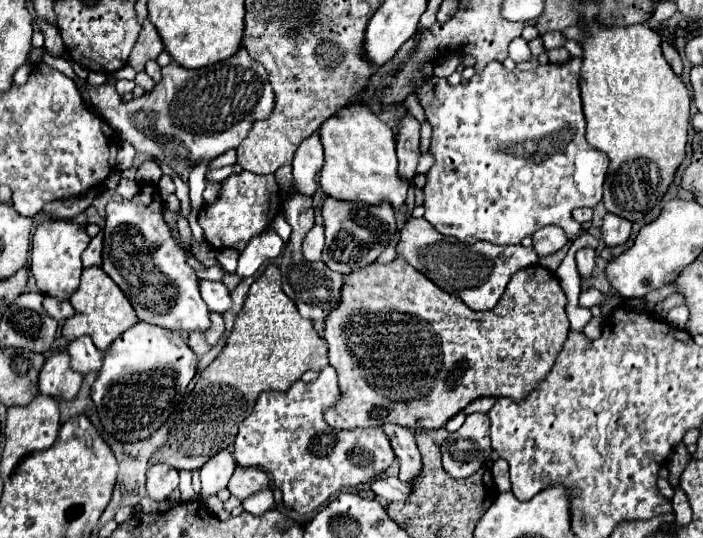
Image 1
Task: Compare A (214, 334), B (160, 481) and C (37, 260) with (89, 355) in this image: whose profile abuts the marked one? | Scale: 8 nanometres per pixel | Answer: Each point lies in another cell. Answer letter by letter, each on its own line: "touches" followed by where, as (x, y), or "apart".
A: apart
B: apart
C: apart

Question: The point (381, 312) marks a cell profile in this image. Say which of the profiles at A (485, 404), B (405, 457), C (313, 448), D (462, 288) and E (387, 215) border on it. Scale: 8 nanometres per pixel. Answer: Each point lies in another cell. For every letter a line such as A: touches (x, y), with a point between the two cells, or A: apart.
A: touches (477, 399)
B: touches (399, 425)
C: touches (335, 405)
D: touches (458, 296)
E: touches (360, 268)

